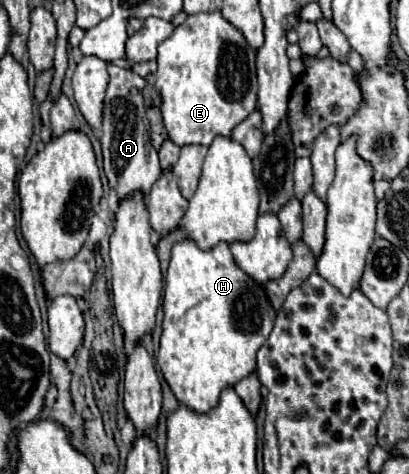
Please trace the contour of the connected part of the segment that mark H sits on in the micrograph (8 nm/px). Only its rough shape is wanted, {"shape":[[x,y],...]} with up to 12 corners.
{"shape":[[228,243],[172,245],[156,363],[198,413],[276,317]]}

